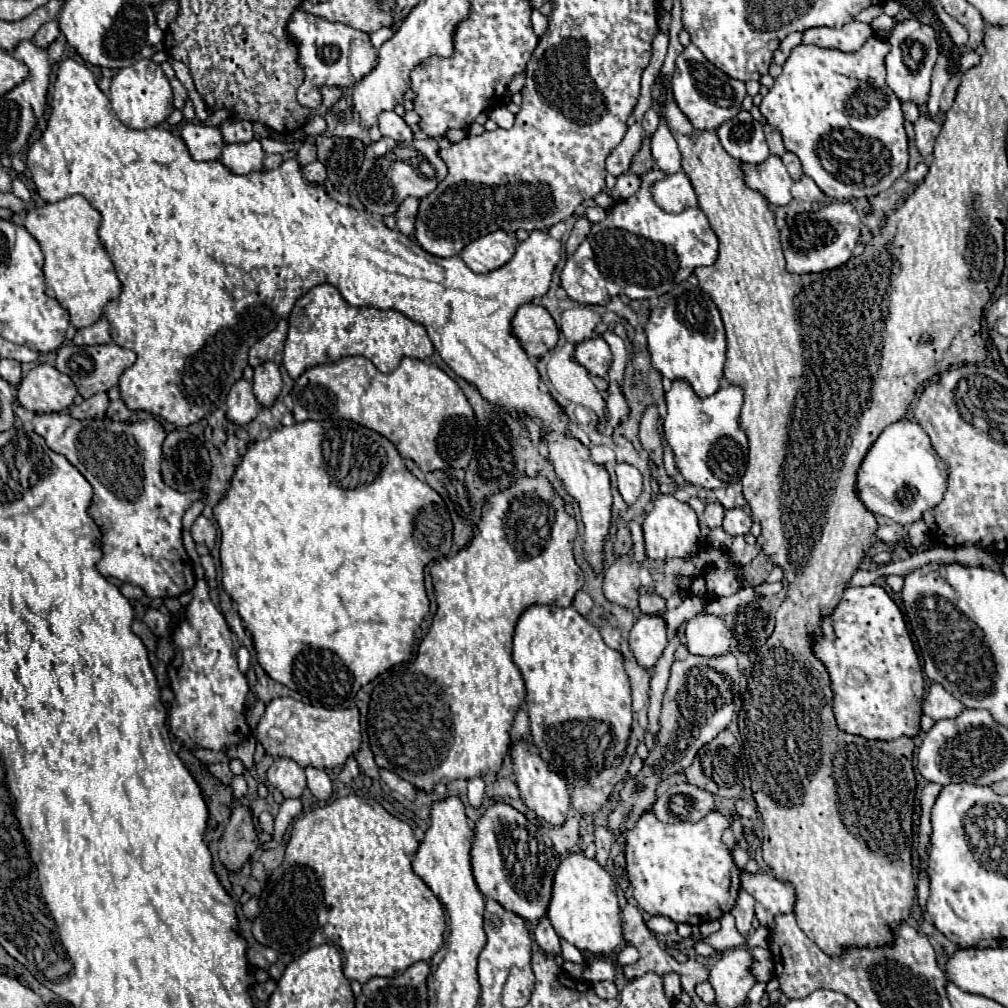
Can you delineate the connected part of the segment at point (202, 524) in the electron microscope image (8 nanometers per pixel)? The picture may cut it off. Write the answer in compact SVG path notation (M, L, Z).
M200 515L200 517L194 521L190 533L192 533L192 539L194 539L196 543L206 545L208 549L212 549L214 543L216 543L216 529L214 529L214 525L212 525L204 515Z

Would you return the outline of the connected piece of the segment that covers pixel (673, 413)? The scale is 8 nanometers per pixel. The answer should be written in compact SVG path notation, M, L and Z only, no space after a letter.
M686 379L672 381L672 389L666 393L668 415L664 419L664 439L672 447L676 455L676 465L688 483L704 489L720 489L740 481L740 471L746 469L746 457L748 457L748 437L740 427L742 397L744 393L738 385L728 385L728 387L724 385L710 397L698 397Z

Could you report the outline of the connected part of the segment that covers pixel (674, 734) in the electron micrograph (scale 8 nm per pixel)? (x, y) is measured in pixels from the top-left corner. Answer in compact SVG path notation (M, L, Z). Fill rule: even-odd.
M724 653L718 657L702 657L702 655L688 655L682 661L674 661L670 667L668 689L664 693L662 715L660 715L660 733L654 751L650 751L648 759L644 761L642 771L638 777L628 777L622 791L620 803L610 813L610 829L616 833L630 831L640 815L652 807L654 793L658 783L676 775L686 763L690 765L696 753L710 743L720 731L724 731L736 711L734 701L740 697L738 691L740 671L736 657L732 653Z

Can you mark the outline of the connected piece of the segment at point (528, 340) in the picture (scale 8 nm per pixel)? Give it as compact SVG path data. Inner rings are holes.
M526 303L516 311L512 329L530 357L542 357L558 343L558 327L552 315L534 303Z

